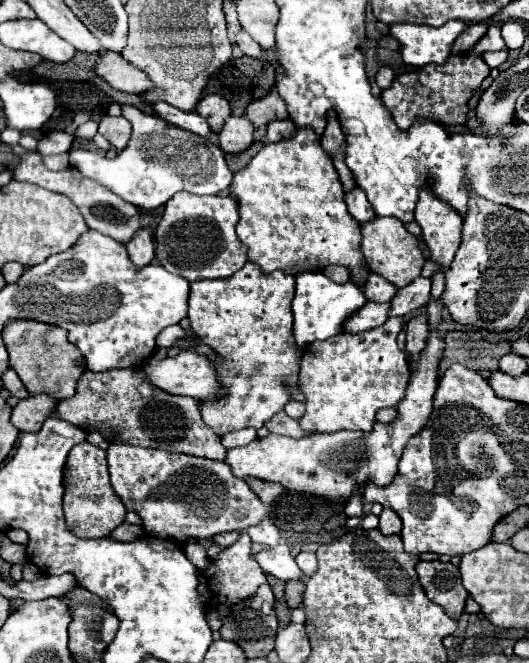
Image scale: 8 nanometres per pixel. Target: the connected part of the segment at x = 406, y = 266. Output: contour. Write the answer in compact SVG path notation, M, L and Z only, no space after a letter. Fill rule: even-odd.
M376 217L374 221L362 223L362 253L368 261L370 271L390 281L396 289L412 283L424 265L424 255L418 247L418 239L404 227L400 219L392 217Z

